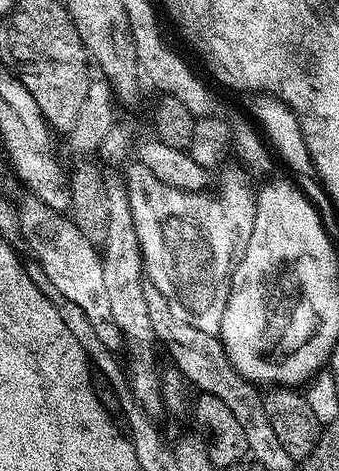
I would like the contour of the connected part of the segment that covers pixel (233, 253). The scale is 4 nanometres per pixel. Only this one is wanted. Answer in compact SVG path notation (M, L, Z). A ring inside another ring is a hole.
M133 164L128 170L128 182L126 181L126 189L128 191L128 199L130 200L130 212L134 216L134 228L138 232L138 244L140 251L144 257L144 271L147 281L152 282L158 292L162 292L162 296L166 296L166 300L170 300L170 308L174 312L174 316L178 316L178 320L183 320L186 324L199 328L202 332L210 332L219 335L222 328L222 315L226 313L226 300L230 296L230 284L232 277L236 271L236 266L246 252L246 244L250 244L250 232L254 232L254 212L256 211L257 191L248 187L245 171L228 170L224 174L224 179L220 182L216 194L208 194L209 192L201 192L199 190L179 190L178 188L170 188L166 184L162 184L162 180L158 180L158 176L154 176L154 172L150 172L150 168Z

